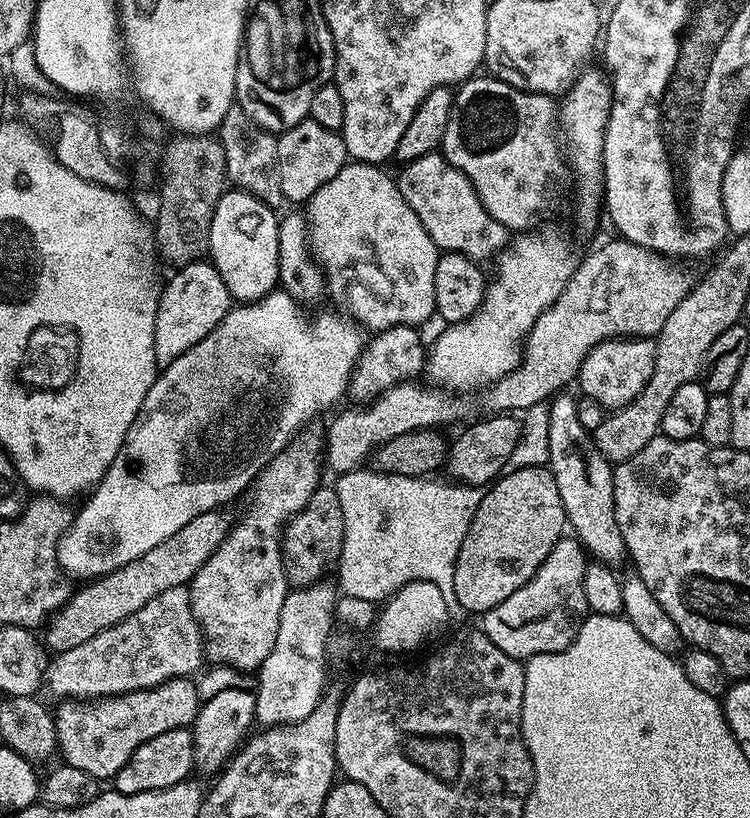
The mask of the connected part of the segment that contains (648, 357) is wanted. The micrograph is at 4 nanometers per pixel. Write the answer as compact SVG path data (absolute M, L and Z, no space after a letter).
M621 338L594 346L580 367L579 391L594 398L605 410L625 407L642 394L643 387L649 382L654 371L656 346L657 341L652 338Z

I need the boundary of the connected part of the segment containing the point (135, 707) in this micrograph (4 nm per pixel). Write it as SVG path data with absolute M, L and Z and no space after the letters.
M192 678L167 680L153 688L127 692L121 696L105 696L98 700L64 700L60 709L55 709L56 746L61 761L74 770L86 770L98 782L111 781L130 762L130 754L142 746L142 742L150 742L150 738L158 738L158 734L166 734L166 730L188 728L200 709L202 692L196 689L197 681Z

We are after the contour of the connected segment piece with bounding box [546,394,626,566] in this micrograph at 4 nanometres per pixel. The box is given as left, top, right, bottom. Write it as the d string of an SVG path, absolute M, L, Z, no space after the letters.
M557 394L548 408L548 460L554 482L558 482L558 494L562 494L562 506L566 524L574 531L575 539L584 545L593 561L609 566L620 566L626 560L626 542L622 530L618 530L618 518L614 518L614 464L596 448L593 433L582 426L578 419L576 396Z

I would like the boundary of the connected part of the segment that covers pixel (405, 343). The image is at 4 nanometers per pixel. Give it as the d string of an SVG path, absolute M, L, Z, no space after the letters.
M411 324L402 326L390 326L381 332L375 333L365 343L364 353L348 379L349 397L353 396L356 402L371 402L376 400L383 392L394 386L411 381L425 371L426 368L426 344L420 341L419 327Z

